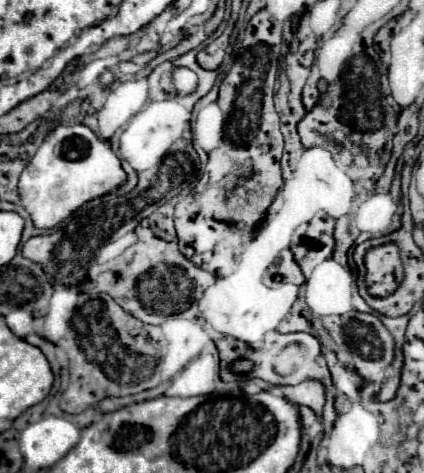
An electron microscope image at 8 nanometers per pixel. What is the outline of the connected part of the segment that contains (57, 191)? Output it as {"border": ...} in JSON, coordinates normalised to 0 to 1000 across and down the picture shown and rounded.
{"border":[[[193,260],[137,264],[118,277],[57,353],[42,387],[47,429],[71,450],[90,484],[123,484],[165,459],[198,429],[269,408],[297,387],[297,362],[283,336],[269,328],[255,298],[241,298],[212,268]]]}

